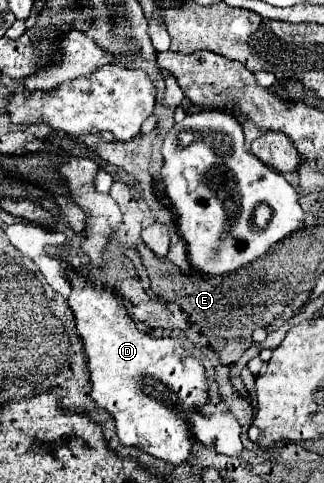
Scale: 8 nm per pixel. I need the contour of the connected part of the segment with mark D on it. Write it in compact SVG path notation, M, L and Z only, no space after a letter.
M74 269L68 271L68 279L72 283L68 303L86 347L92 381L90 395L114 417L120 443L138 447L172 465L186 463L194 441L188 429L188 413L208 401L208 383L202 363L192 357L178 339L150 337L138 331L116 293L96 289Z

